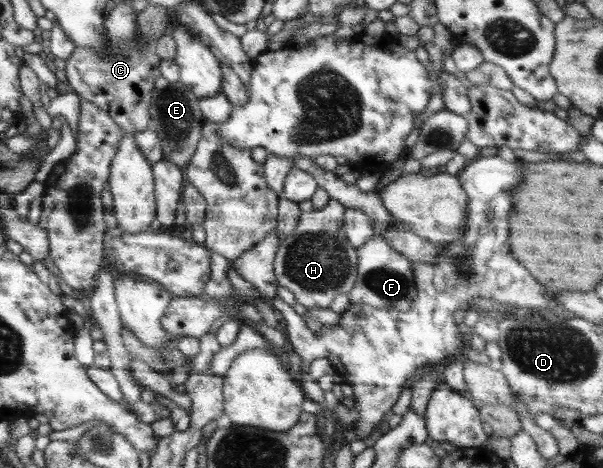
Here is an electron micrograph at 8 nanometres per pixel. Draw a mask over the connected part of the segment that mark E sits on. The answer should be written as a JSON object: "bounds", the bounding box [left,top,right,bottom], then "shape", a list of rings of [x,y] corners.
{"bounds":[149,76,204,171],"shape":[[[163,76],[155,79],[151,91],[151,105],[149,105],[150,126],[157,132],[161,142],[161,160],[167,160],[184,171],[197,149],[201,132],[203,132],[204,117],[199,109],[200,99],[193,95],[181,82],[171,82]]]}

